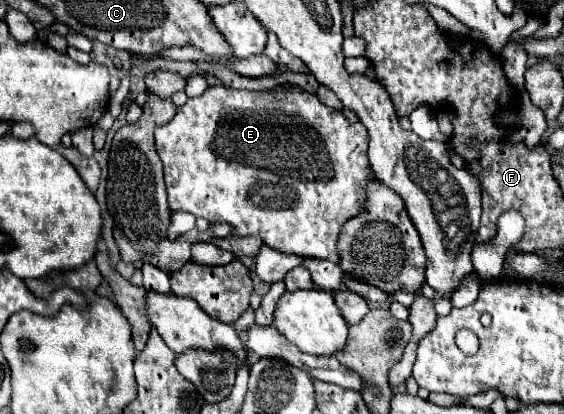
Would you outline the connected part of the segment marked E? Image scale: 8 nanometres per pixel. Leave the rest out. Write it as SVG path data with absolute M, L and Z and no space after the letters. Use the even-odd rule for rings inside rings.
M282 83L282 91L270 89L270 91L246 91L246 89L232 89L224 85L208 87L200 97L190 97L174 115L174 119L168 125L162 125L156 129L156 151L164 163L164 181L168 187L168 203L172 211L188 211L194 217L202 217L210 223L230 223L236 227L236 235L258 235L264 245L270 245L274 249L280 249L284 253L312 253L314 259L328 259L334 263L340 263L338 253L338 237L342 233L342 227L346 221L354 219L362 211L368 209L368 183L378 181L376 173L372 173L370 161L368 161L368 131L364 125L350 123L342 111L336 111L328 105L324 105L318 95L308 93L300 85L294 83Z

